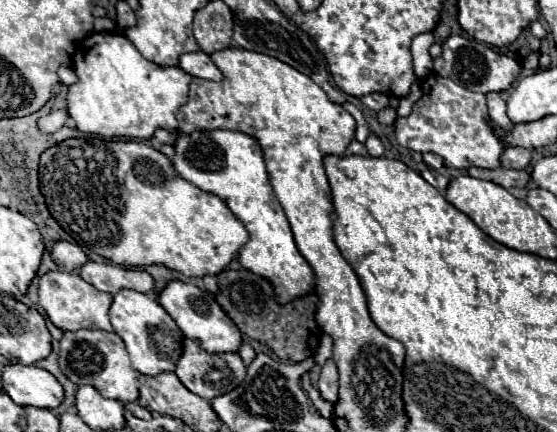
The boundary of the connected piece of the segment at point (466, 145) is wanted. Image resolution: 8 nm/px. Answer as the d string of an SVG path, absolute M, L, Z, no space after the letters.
M429 74L427 78L423 78L421 90L423 96L415 102L411 114L397 120L397 142L403 148L415 152L433 152L441 156L447 168L499 168L499 156L505 144L489 124L487 96L481 92L471 92L439 74Z

